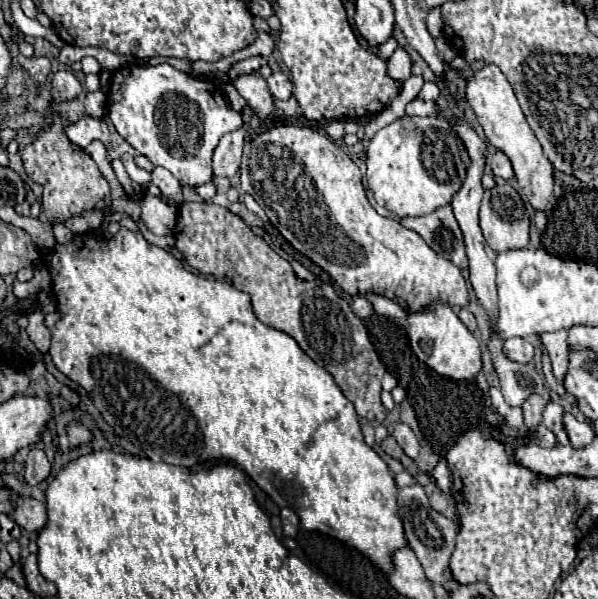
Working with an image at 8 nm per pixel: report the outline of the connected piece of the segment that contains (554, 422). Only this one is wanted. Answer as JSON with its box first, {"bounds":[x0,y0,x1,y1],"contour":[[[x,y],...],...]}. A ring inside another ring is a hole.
{"bounds":[543,403,563,433],"contour":[[[549,403],[543,411],[543,425],[553,429],[553,433],[557,433],[563,429],[561,417],[563,417],[563,407],[559,403]]]}

